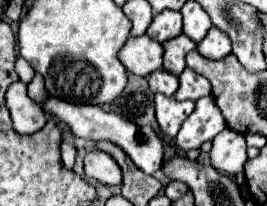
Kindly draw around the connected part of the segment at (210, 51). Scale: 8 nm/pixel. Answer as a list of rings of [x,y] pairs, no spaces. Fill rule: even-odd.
[[[210,28],[206,38],[196,46],[196,50],[204,56],[204,58],[210,58],[210,60],[220,60],[220,58],[226,58],[232,50],[230,46],[230,40],[228,36],[224,36],[224,32],[220,32],[218,28]]]

